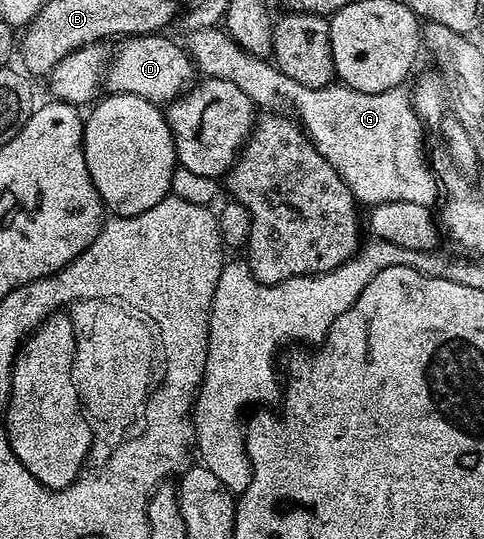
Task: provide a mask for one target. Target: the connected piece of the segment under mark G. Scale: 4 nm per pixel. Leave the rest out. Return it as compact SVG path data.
M220 26L198 28L198 32L187 34L186 49L192 58L193 67L196 67L199 73L201 70L201 75L230 80L230 84L238 84L238 88L242 88L242 92L250 96L252 105L263 111L291 112L295 121L300 123L304 133L314 144L314 148L318 148L322 157L344 178L357 203L368 202L369 207L374 207L394 200L414 200L414 204L426 204L430 207L437 205L438 178L430 162L428 166L427 160L424 159L425 123L416 112L413 95L409 91L407 94L403 85L373 94L351 90L349 86L343 84L333 84L326 88L305 88L303 84L290 80L290 76L286 76L271 61L255 58L253 54L245 52L228 35L227 30Z

